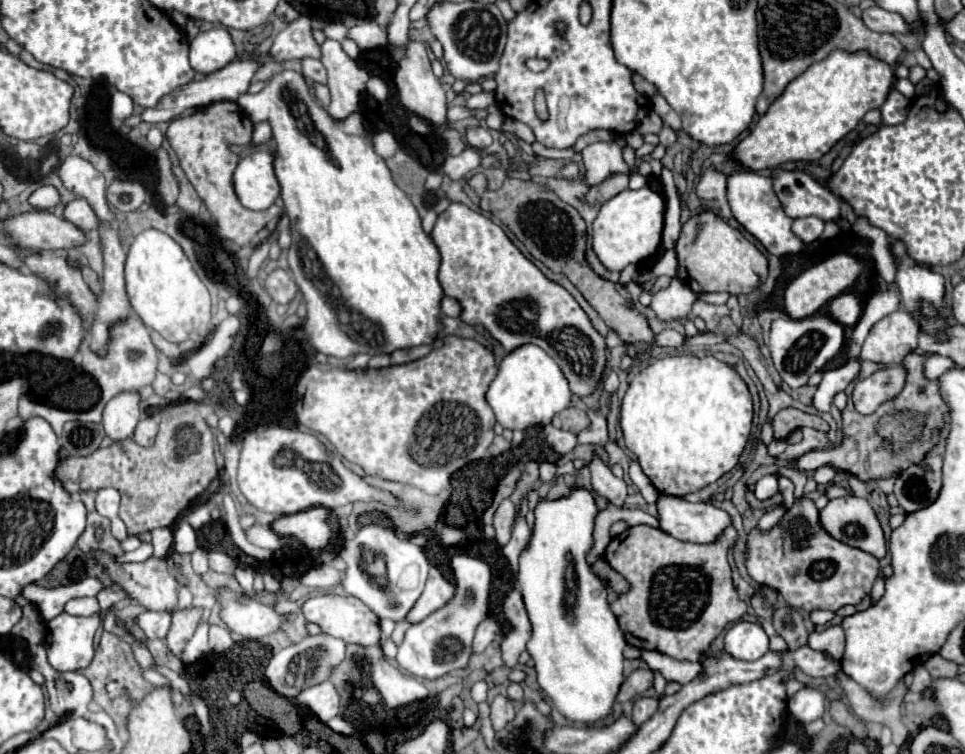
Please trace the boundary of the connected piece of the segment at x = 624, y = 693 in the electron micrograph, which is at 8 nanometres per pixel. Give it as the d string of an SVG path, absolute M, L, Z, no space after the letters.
M634 670L620 686L620 692L618 692L618 702L626 702L626 700L632 700L634 696L642 694L644 690L648 690L652 686L652 670Z

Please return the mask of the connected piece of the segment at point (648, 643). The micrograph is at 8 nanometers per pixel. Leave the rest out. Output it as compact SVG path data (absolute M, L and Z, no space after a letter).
M646 524L630 526L622 534L626 534L622 542L618 536L610 540L604 556L632 584L628 594L610 604L626 642L640 650L658 650L676 660L698 662L716 636L746 612L728 564L728 550L738 540L736 528L726 530L714 544L682 542Z

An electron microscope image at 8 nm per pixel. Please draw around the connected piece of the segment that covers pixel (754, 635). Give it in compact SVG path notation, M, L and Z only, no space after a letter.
M736 622L726 632L726 652L738 660L758 660L768 652L768 636L758 624Z

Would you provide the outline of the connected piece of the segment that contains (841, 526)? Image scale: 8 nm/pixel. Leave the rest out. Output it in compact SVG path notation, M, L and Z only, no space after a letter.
M844 496L844 498L836 498L830 500L822 510L820 510L820 522L822 528L832 536L838 538L840 542L860 548L876 558L884 558L886 554L886 544L884 544L884 534L882 528L878 524L878 518L872 510L872 506L864 500L864 498L856 498L856 496Z

